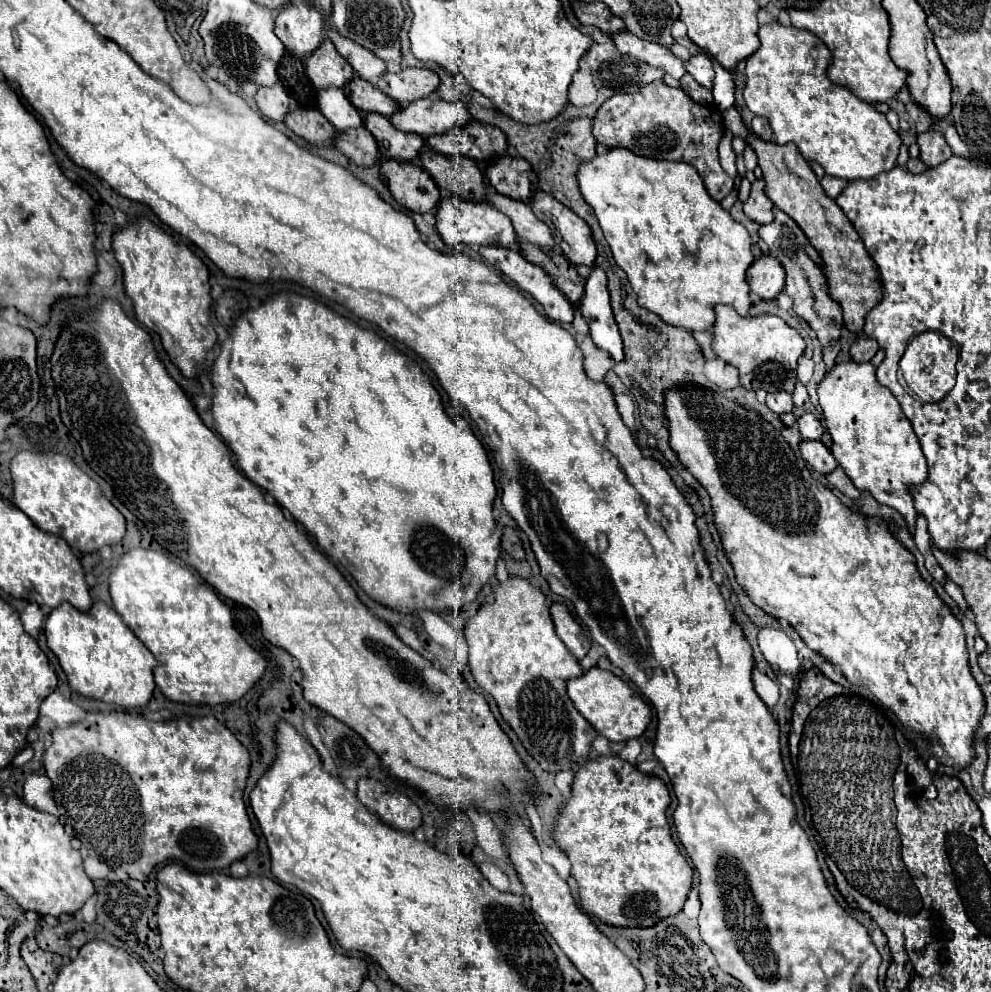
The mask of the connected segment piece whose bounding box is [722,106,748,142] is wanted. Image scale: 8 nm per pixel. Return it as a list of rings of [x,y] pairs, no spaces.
[[[730,106],[730,108],[726,108],[726,110],[722,112],[722,116],[724,116],[726,128],[728,128],[734,136],[738,136],[738,138],[742,138],[742,140],[746,142],[746,140],[748,140],[748,128],[746,128],[740,112],[738,112],[734,106]]]

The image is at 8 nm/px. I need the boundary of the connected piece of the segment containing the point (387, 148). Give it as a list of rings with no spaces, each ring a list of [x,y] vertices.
[[[366,114],[364,122],[376,138],[382,158],[394,158],[398,162],[412,162],[418,158],[420,148],[424,146],[422,136],[394,128],[392,122],[380,114]]]

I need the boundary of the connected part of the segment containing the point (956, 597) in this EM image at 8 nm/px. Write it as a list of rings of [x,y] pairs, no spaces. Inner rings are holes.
[[[946,578],[946,582],[944,582],[944,590],[950,594],[950,598],[952,598],[952,600],[960,606],[960,610],[964,612],[968,604],[966,604],[966,600],[964,600],[964,596],[962,596],[962,590],[960,590],[950,578]]]

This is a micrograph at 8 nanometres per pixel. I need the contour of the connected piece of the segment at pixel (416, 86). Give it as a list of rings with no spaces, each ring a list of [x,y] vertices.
[[[404,68],[398,74],[384,74],[376,88],[386,96],[394,98],[400,106],[408,106],[418,98],[426,98],[440,86],[440,78],[436,72],[428,68]]]

